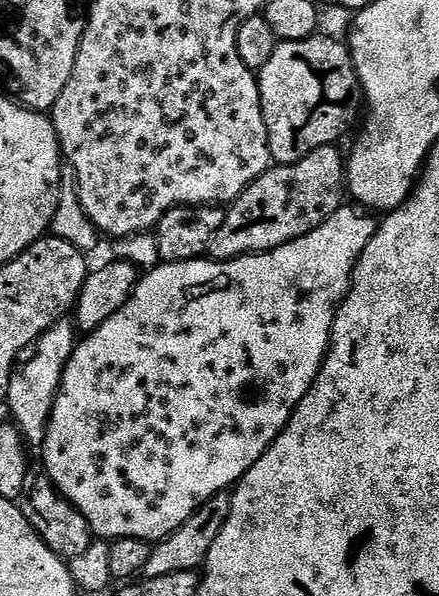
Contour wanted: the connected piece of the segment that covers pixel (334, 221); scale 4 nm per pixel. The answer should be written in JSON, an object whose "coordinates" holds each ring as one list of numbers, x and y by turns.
{"coordinates":[[341,204,325,222,318,224,318,228,272,250,249,252,238,258,227,258,225,262,218,262,211,256,201,256,185,262,164,262,153,266,145,273,148,274,145,278,143,275,137,281,131,298,117,314,77,341,64,369,60,390,52,402,48,432,42,443,42,469,48,473,58,492,62,492,62,496,66,496,66,500,70,500,70,504,74,504,74,508,86,516,97,539,137,538,149,544,159,542,188,520,201,504,209,502,215,494,235,487,242,475,266,453,268,445,284,431,284,426,308,393,320,365,324,363,328,343,332,340,336,312,352,287,356,261,362,256,366,244,370,244,376,235,377,215,359,204,351,205]]}

